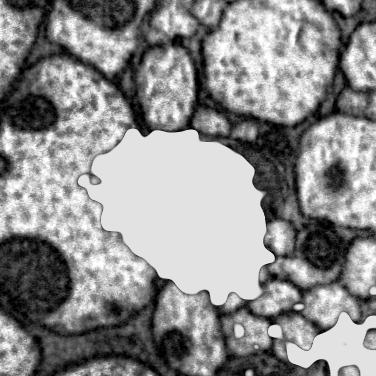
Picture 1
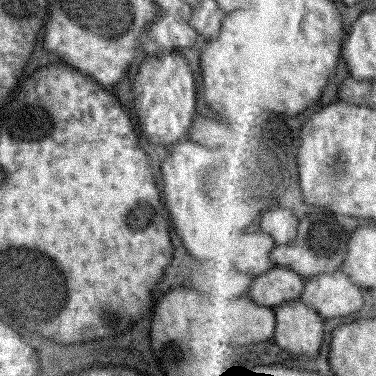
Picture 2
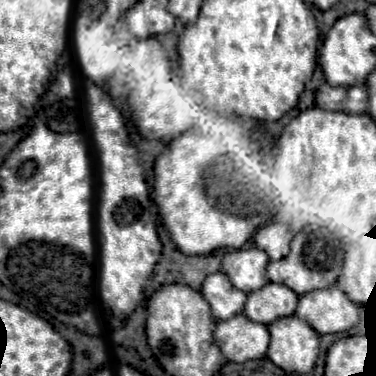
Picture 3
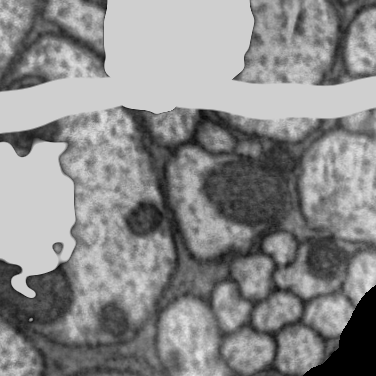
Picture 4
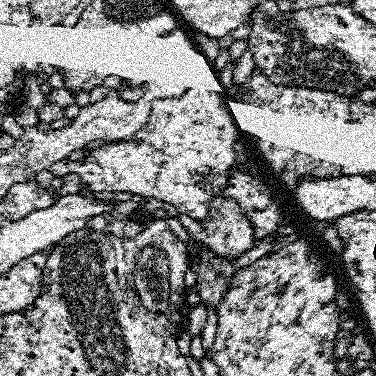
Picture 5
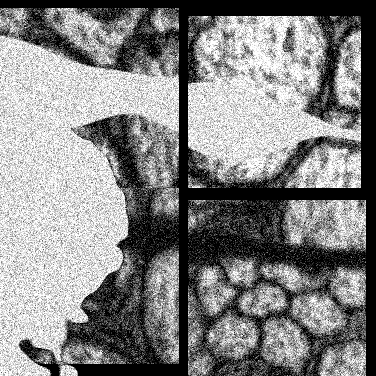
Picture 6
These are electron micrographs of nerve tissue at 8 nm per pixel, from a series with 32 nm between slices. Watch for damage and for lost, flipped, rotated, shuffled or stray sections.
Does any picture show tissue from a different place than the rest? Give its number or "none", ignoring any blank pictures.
5

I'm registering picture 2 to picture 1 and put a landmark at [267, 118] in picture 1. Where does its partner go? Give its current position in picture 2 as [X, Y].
[265, 106]

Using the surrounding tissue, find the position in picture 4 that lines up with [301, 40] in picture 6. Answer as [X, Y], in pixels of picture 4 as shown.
[312, 22]

